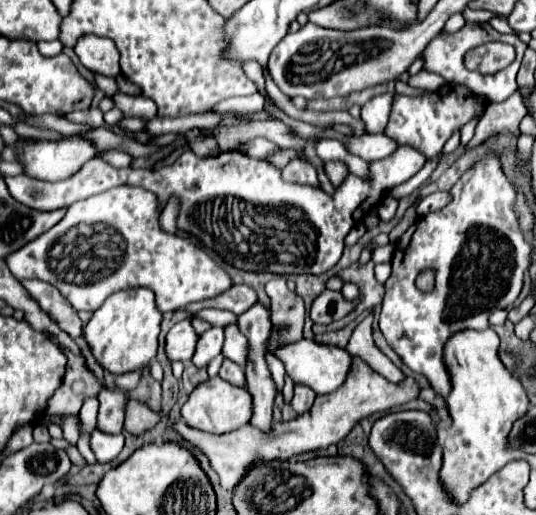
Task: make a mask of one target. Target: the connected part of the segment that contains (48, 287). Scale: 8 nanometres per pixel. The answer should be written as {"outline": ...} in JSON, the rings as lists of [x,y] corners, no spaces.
{"outline":[[[23,279],[21,285],[39,303],[41,311],[45,311],[63,331],[67,331],[71,337],[83,333],[83,323],[77,317],[77,311],[71,307],[71,303],[65,301],[57,287],[41,279]]]}

